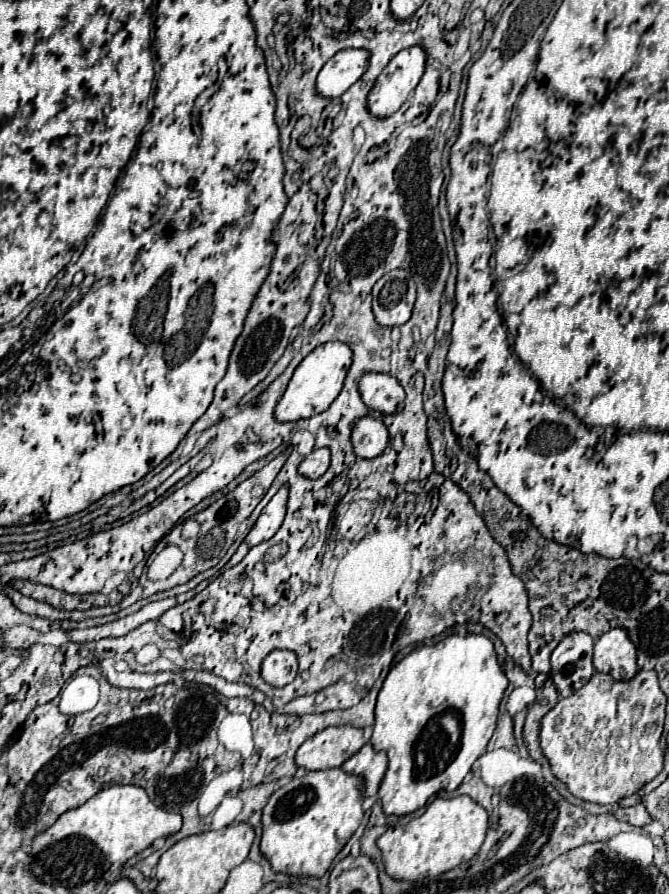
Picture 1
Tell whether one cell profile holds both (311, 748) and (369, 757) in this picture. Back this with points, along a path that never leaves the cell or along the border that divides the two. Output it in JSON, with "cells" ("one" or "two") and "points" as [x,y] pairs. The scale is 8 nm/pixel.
{"cells":"two","points":[[341,768],[341,766],[352,755],[354,755],[355,752],[358,752],[359,748],[362,748],[363,744],[366,744],[368,741]]}

